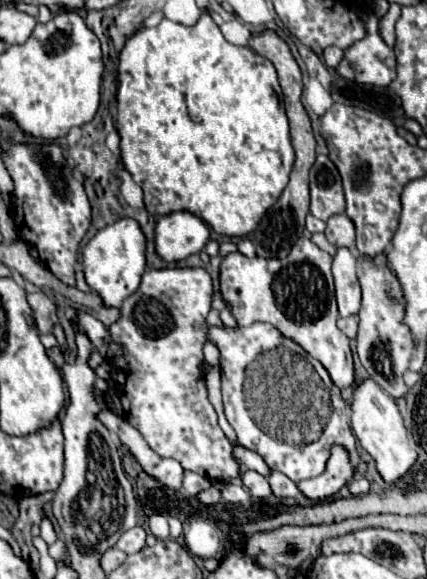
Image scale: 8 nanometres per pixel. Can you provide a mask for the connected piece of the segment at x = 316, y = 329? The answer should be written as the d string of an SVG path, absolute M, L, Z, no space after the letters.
M299 238L287 258L247 258L241 252L231 252L221 262L221 296L227 302L231 314L235 316L239 326L251 326L255 322L269 322L279 332L299 346L303 346L313 358L317 358L337 388L345 388L353 384L353 358L349 348L349 338L343 336L337 328L337 304L335 304L335 288L331 276L331 256L317 248L311 240Z

